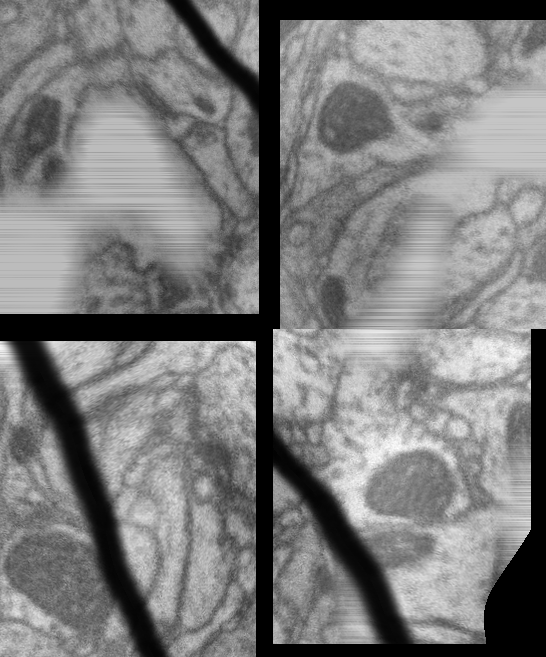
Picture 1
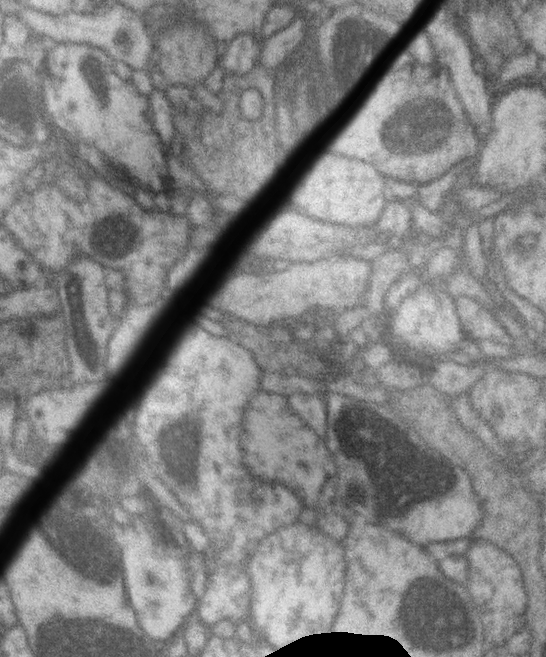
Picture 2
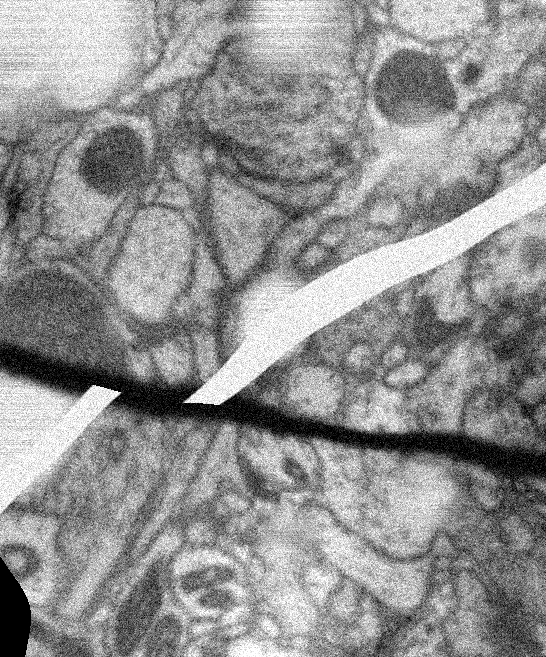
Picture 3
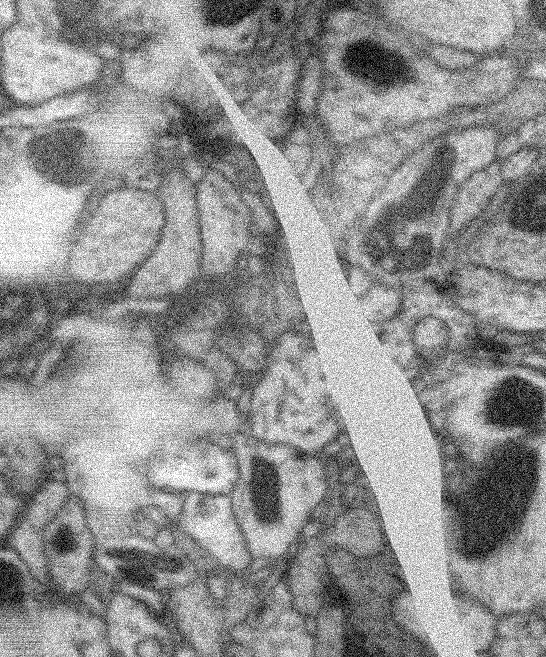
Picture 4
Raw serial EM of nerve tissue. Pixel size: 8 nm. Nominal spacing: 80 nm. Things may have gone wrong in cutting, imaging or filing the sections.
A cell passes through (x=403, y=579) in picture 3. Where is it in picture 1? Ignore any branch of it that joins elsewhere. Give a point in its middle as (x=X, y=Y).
(x=206, y=146)

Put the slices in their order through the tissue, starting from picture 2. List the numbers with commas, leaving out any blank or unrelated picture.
2, 4, 1, 3

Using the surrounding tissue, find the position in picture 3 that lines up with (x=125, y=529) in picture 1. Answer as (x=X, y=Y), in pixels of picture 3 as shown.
(x=160, y=209)

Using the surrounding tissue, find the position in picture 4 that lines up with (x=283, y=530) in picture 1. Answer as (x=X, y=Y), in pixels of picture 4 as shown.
(x=284, y=563)

